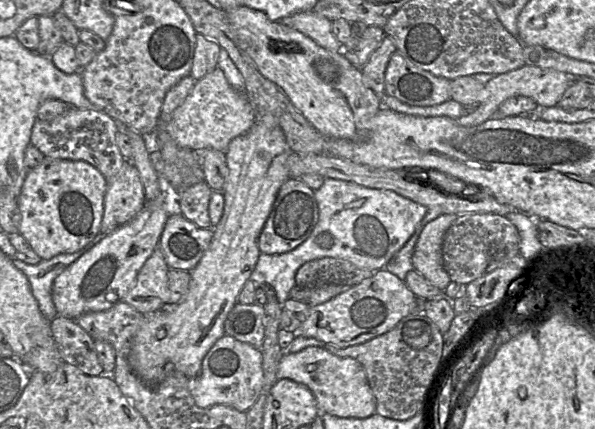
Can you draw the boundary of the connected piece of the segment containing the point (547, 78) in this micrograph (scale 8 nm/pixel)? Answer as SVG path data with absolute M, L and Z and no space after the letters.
M524 66L508 71L507 73L494 76L485 84L488 91L486 100L476 105L475 109L457 119L457 123L464 127L477 126L486 120L497 115L499 106L508 98L514 96L526 96L533 99L540 108L556 106L561 99L563 93L572 83L572 77L564 72L551 68L540 68L537 66Z

